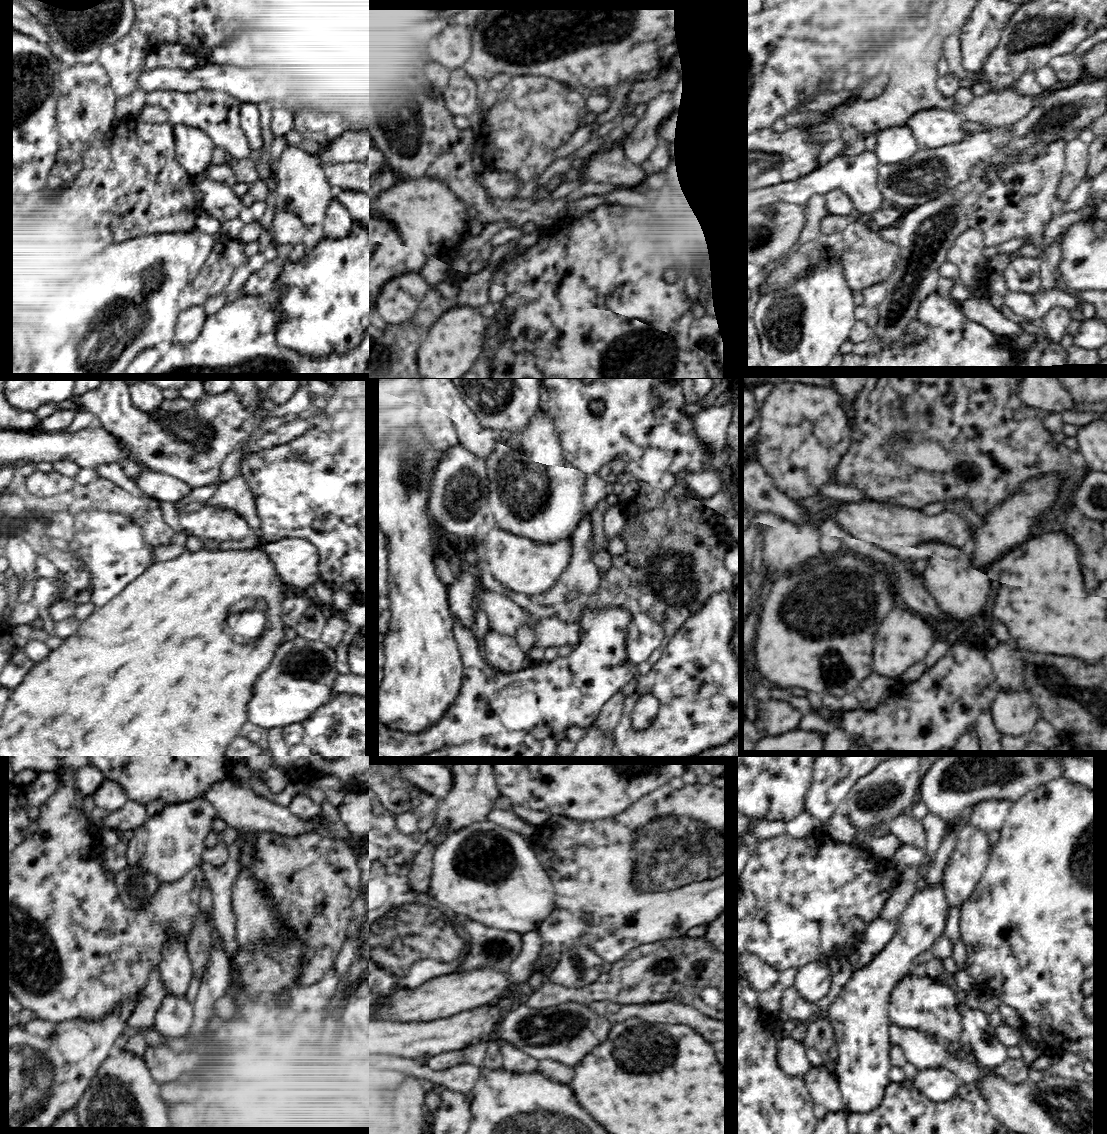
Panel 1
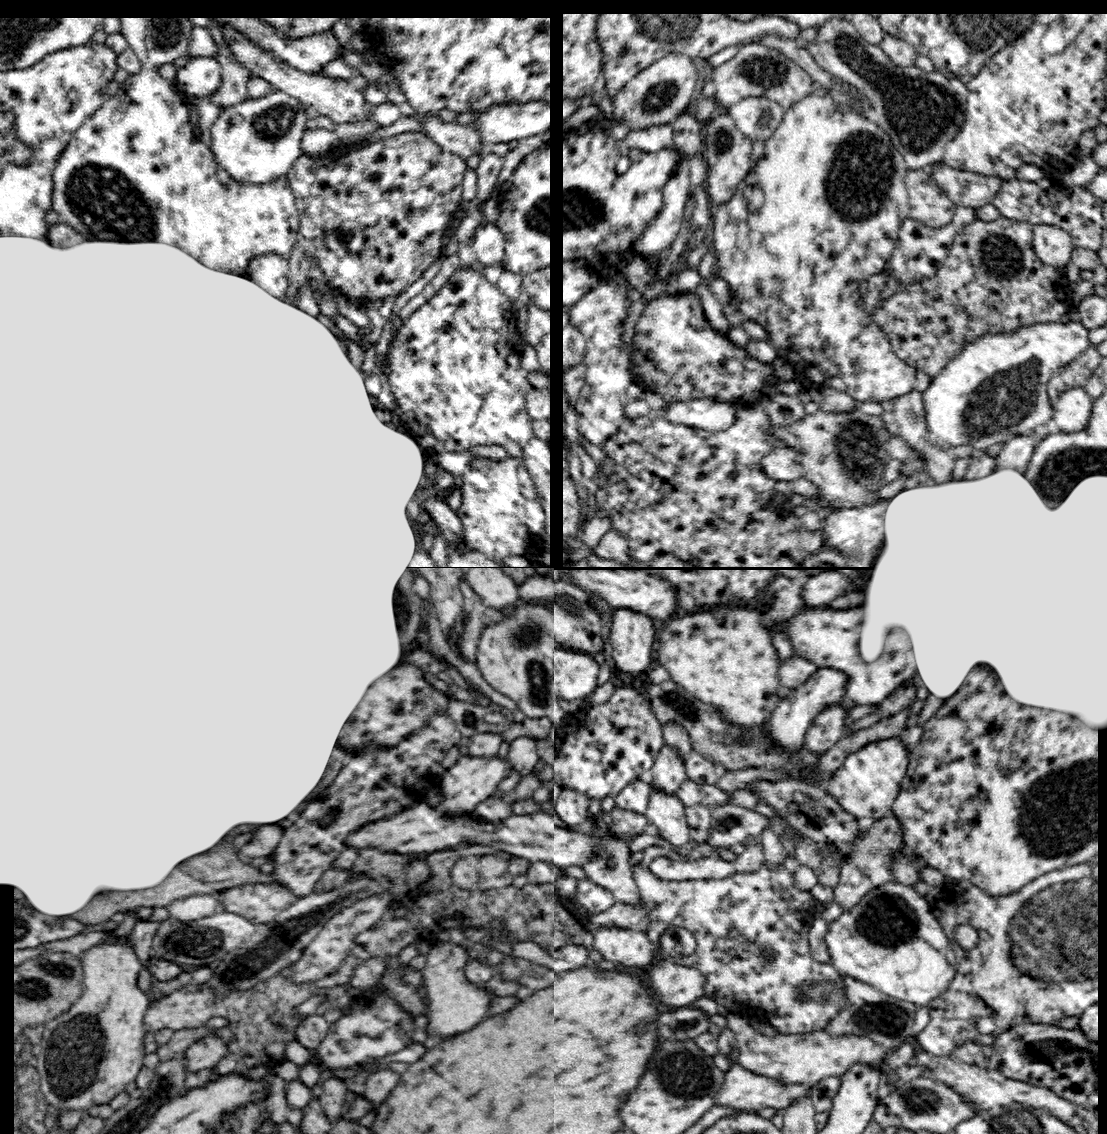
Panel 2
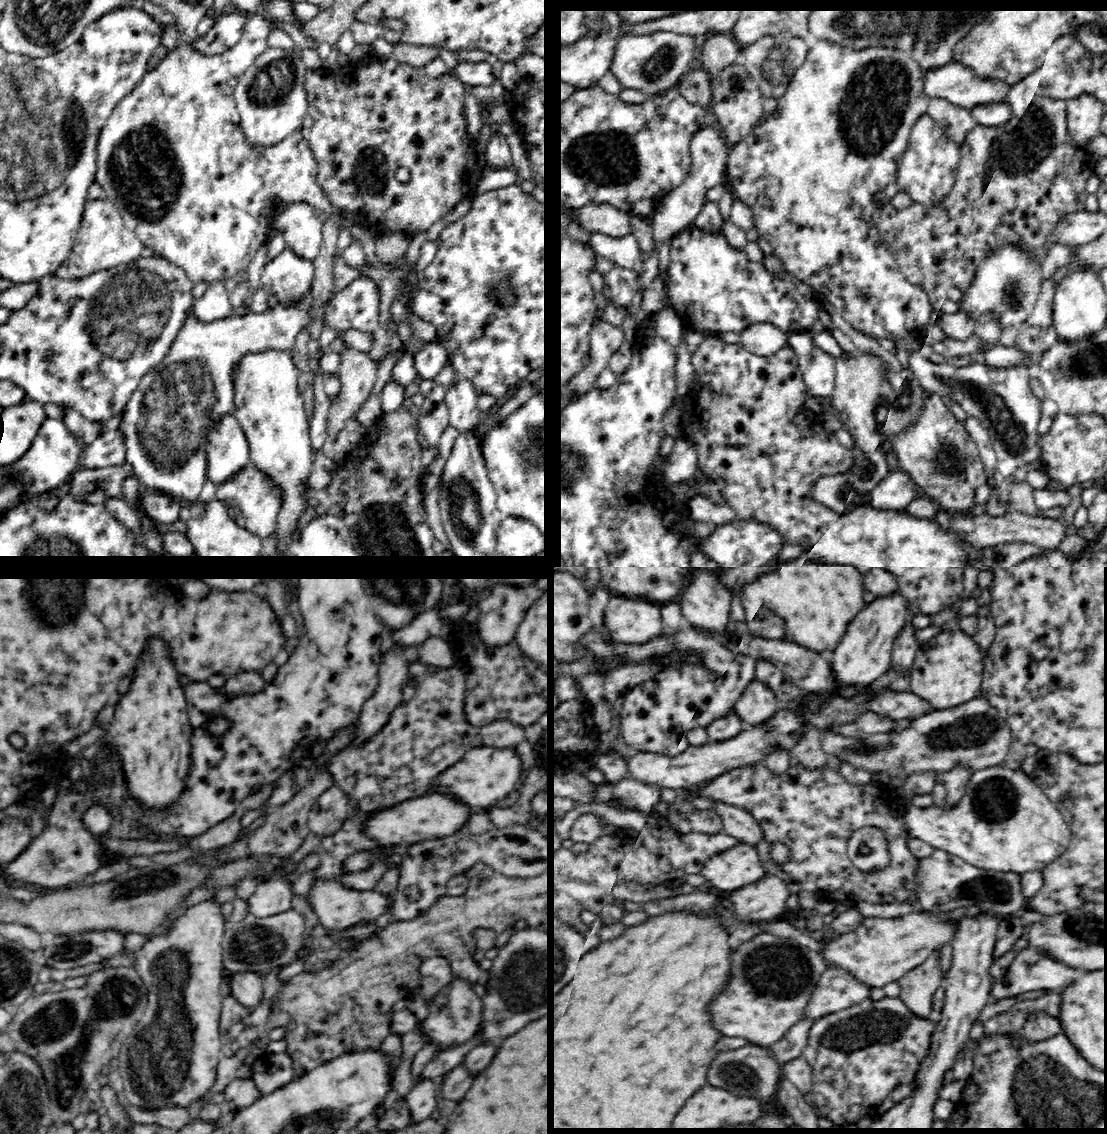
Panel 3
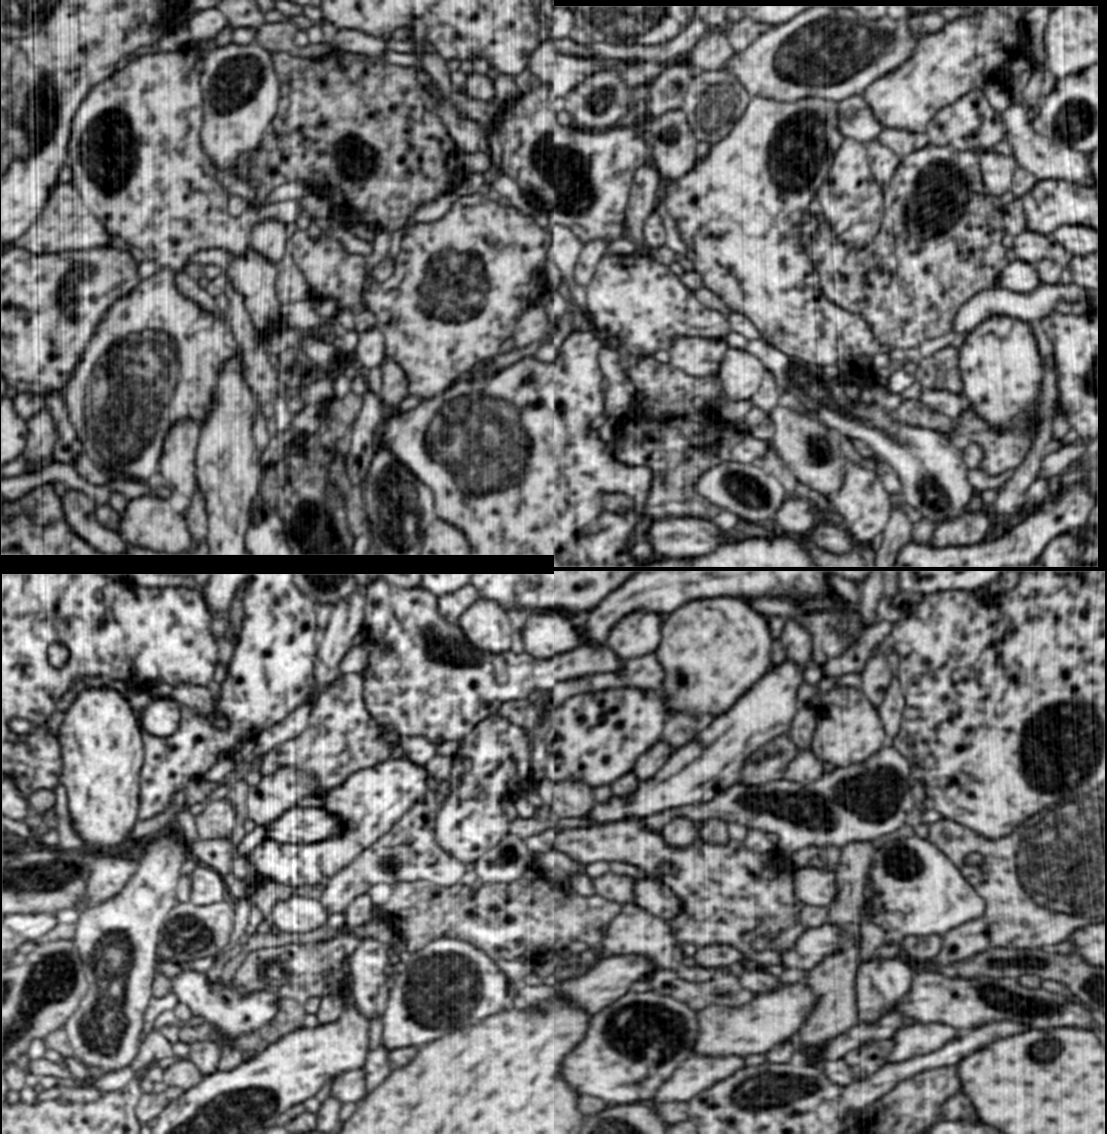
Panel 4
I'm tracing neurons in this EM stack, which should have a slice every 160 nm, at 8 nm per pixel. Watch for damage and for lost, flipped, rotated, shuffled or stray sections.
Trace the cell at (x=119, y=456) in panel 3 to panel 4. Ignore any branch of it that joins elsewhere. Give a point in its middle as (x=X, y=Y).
(x=39, y=453)

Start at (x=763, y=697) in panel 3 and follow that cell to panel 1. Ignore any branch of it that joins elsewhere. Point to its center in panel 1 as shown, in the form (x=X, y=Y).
(x=1014, y=713)

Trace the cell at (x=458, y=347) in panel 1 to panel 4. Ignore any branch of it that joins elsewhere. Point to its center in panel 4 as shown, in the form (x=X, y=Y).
(x=849, y=729)

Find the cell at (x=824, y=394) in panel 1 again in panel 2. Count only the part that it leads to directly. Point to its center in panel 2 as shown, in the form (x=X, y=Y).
(x=504, y=512)

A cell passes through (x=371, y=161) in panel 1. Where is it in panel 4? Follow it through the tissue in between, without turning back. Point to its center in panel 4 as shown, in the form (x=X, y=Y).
(x=796, y=516)

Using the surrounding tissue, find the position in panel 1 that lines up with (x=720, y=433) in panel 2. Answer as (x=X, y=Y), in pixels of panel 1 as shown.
(x=968, y=1113)

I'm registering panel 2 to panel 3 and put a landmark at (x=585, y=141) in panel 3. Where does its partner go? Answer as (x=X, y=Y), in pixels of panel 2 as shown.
(x=567, y=195)

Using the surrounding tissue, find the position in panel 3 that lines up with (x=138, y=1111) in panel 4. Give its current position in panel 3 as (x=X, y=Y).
(x=199, y=1133)

